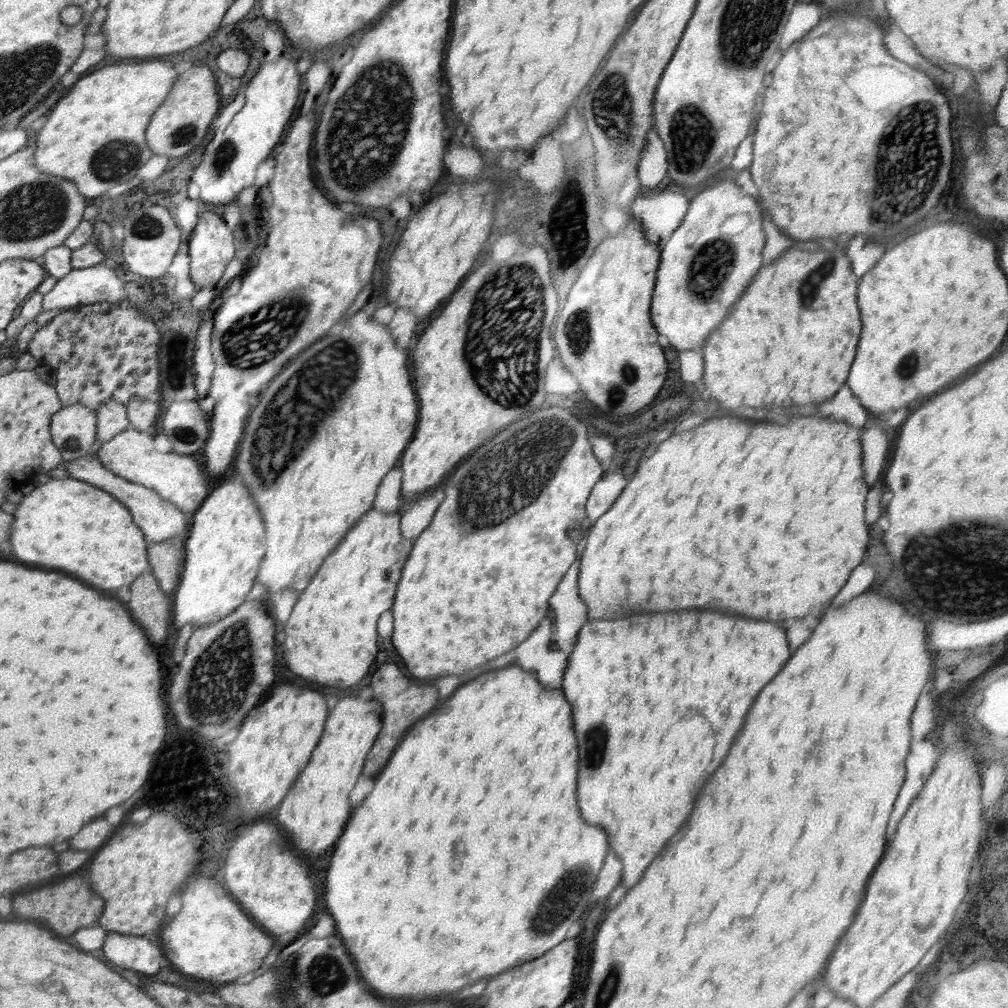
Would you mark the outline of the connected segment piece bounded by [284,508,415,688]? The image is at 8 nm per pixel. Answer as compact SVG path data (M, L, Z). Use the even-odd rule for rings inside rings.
M372 508L366 511L346 533L338 547L326 557L308 586L300 593L284 626L284 658L294 674L306 678L308 682L336 688L354 686L366 676L372 660L378 654L378 616L392 608L402 568L415 541L414 537L402 537L400 518L402 513L397 510L388 512Z

